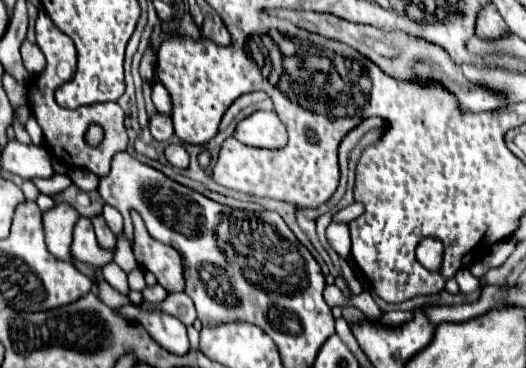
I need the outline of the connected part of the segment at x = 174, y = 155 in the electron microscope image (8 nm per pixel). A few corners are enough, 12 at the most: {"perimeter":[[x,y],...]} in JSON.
{"perimeter":[[169,145],[165,157],[173,167],[189,167],[187,151],[181,145]]}

